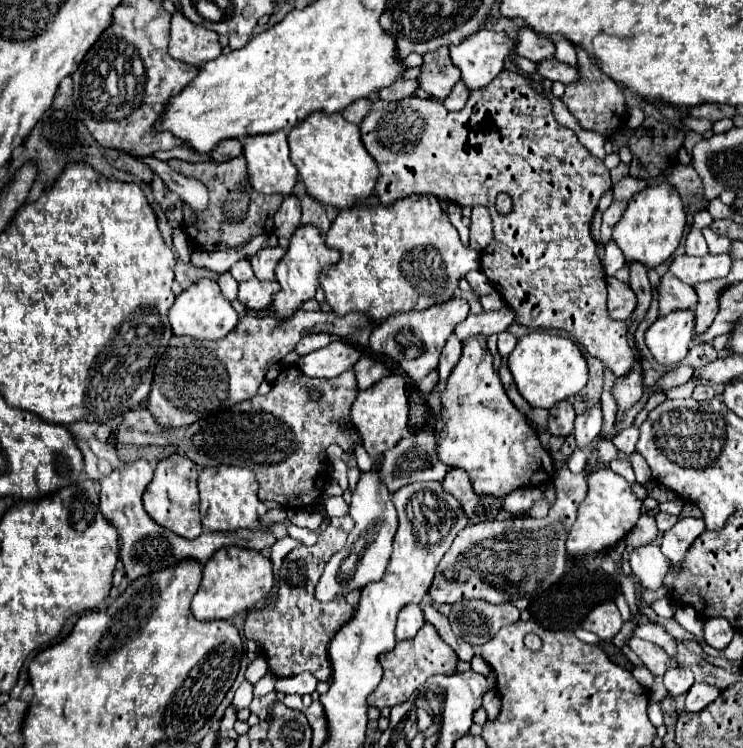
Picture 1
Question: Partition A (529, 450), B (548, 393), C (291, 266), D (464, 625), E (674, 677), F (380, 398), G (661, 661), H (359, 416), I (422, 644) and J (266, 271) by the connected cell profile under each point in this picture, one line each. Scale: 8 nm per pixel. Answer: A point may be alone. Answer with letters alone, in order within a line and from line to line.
A
B
C
D
E
F H
G
I
J

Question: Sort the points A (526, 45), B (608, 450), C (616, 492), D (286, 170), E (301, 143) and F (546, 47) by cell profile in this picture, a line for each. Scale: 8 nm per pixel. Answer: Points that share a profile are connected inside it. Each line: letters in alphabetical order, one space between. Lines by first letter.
A F
B
C
D
E

